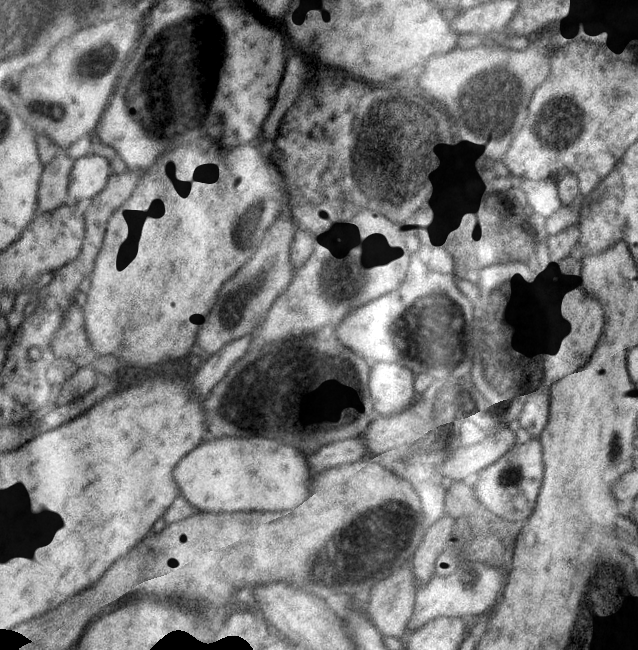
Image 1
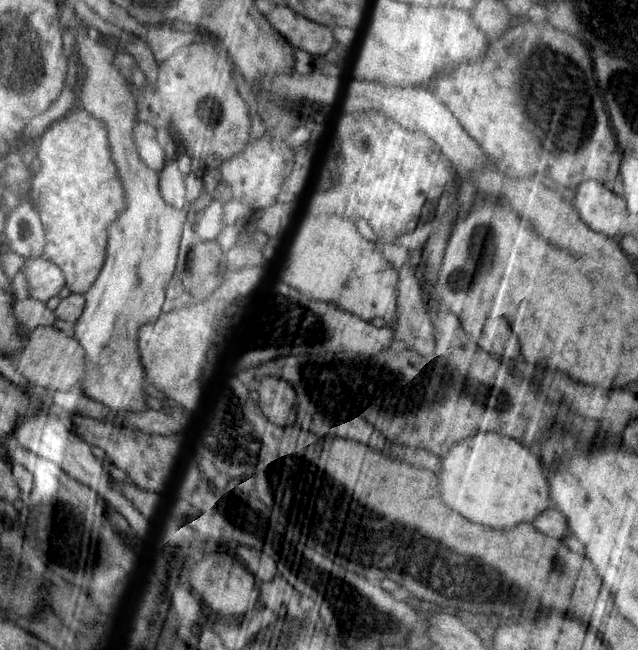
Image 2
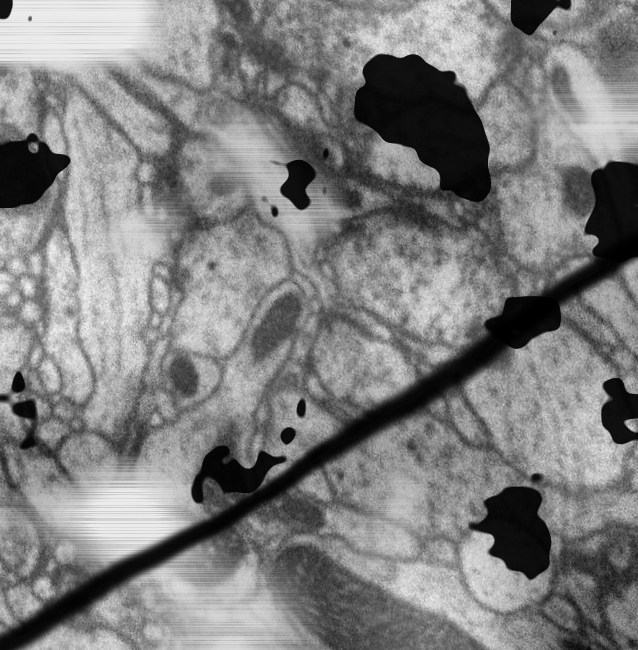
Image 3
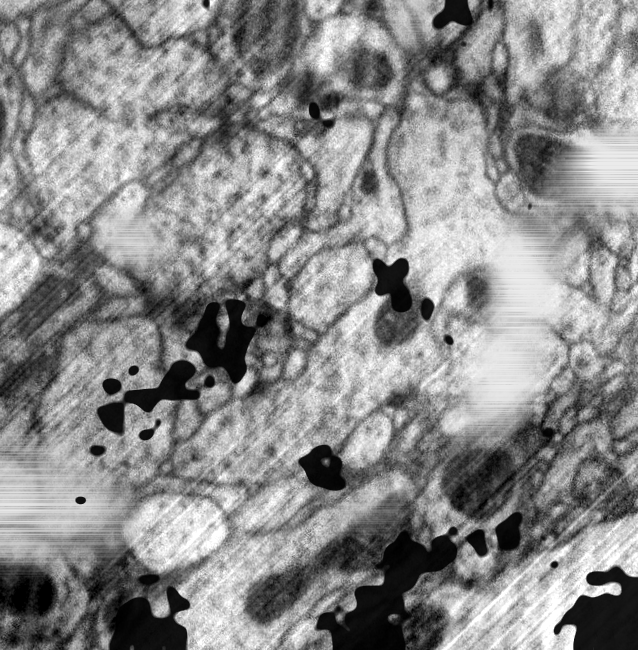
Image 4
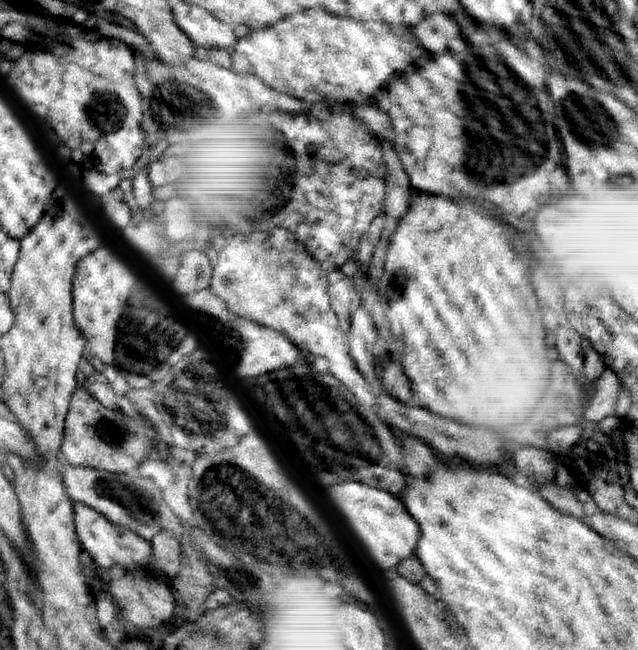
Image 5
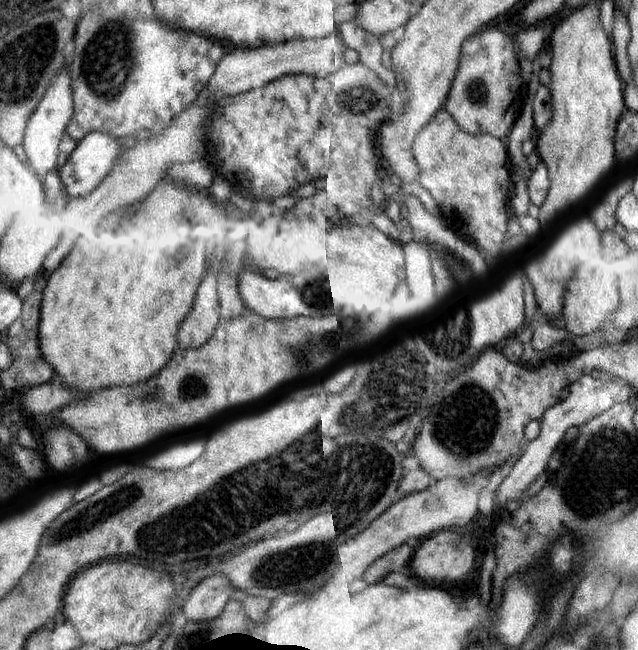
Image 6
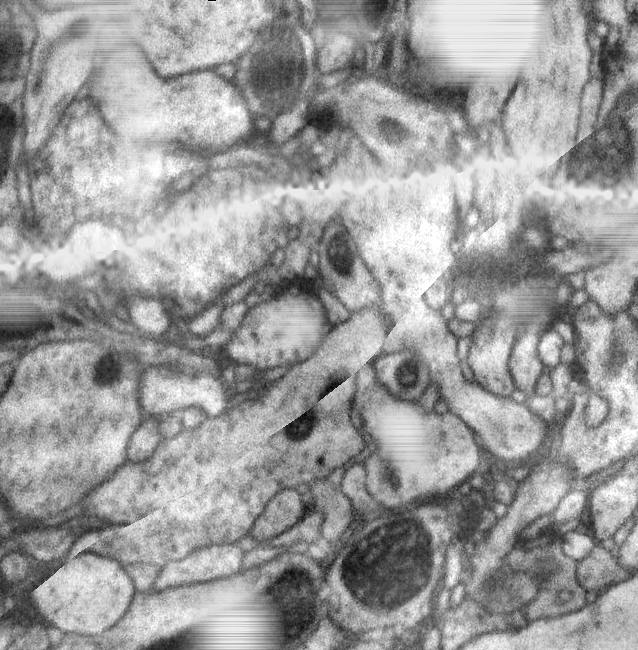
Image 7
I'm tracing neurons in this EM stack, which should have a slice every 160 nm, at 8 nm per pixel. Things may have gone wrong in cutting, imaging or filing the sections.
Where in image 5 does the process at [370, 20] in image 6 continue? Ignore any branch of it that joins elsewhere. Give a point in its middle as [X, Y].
[205, 32]

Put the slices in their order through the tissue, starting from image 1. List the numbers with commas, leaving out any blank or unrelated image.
1, 5, 2, 6, 3, 7, 4

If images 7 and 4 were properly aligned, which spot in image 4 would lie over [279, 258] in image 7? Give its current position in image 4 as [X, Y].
[320, 207]

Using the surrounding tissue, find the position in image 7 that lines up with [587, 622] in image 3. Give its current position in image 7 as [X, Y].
[24, 644]

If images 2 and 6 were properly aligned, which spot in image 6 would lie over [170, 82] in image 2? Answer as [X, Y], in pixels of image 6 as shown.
[534, 67]

